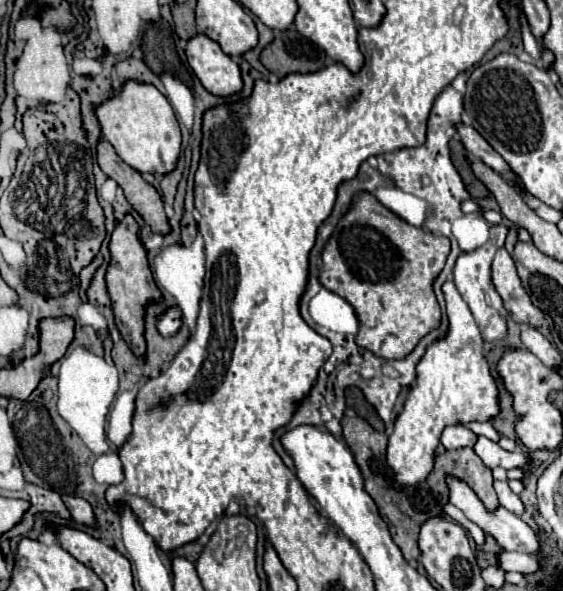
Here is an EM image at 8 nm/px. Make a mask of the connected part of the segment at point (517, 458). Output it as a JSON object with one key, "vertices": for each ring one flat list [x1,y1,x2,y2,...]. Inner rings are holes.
{"vertices":[[478,436,478,442,474,444,474,452,482,458,482,462,488,468,502,466,506,470,512,470,512,468,524,468,530,462,530,454,524,448,518,446,518,452,508,452,484,436]]}

